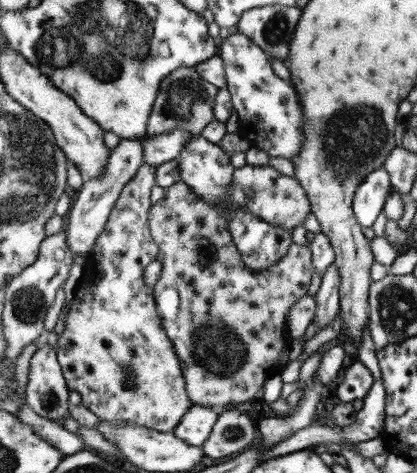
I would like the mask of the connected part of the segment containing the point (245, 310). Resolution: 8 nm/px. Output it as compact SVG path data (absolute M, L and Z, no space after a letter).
M183 181L166 188L166 191L165 198L152 206L150 212L151 233L163 254L163 272L153 288L167 336L182 361L186 390L195 406L216 410L246 407L250 401L260 399L268 379L284 371L283 351L293 339L287 331L286 321L290 309L310 292L316 273L312 249L292 245L279 265L265 271L251 270L243 263L231 235L225 205L209 205Z

